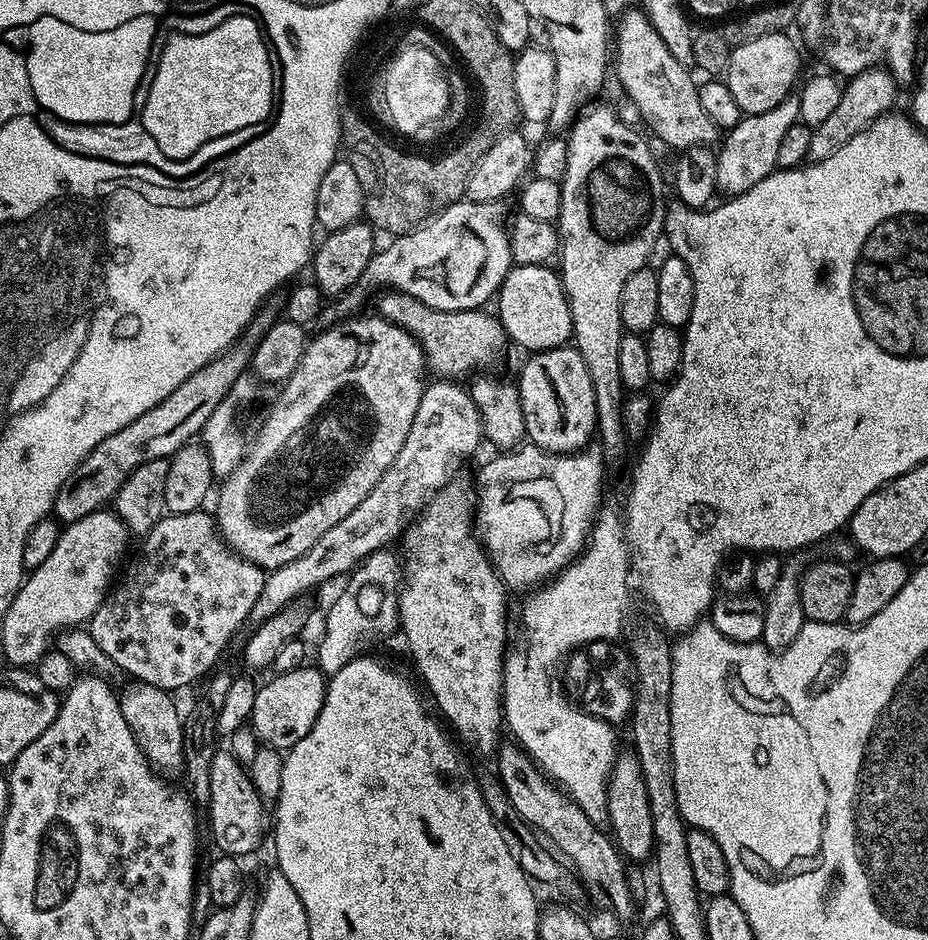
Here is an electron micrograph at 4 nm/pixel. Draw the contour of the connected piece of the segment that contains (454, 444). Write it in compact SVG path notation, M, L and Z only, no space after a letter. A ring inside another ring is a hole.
M448 378L433 381L425 387L418 402L418 410L414 414L410 434L406 434L406 442L402 442L402 450L396 452L394 462L390 462L386 474L378 478L378 486L370 490L362 506L326 530L326 534L322 534L306 554L294 562L273 567L273 572L265 575L264 588L252 608L252 616L257 621L267 620L273 613L291 605L299 592L308 592L335 576L351 573L357 565L369 559L371 552L386 547L396 535L397 539L405 531L410 517L419 513L455 477L452 475L467 456L475 454L476 447L484 440L484 426L478 406L472 401L471 391L460 385L463 383Z

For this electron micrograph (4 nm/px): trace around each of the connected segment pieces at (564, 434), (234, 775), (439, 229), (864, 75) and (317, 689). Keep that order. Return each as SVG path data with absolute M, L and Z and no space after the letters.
M565 346L548 348L527 358L518 379L527 439L548 452L579 452L587 448L596 432L596 403L582 354L574 346Z
M228 752L211 753L210 802L206 815L212 819L212 836L219 851L226 856L245 858L260 844L264 831L270 828L270 812L252 784L245 765L239 764Z
M475 202L452 203L409 235L397 235L388 249L372 257L366 266L372 280L392 280L388 286L398 292L411 291L411 280L442 280L450 298L435 301L440 311L474 312L499 293L502 282L514 266L509 233L500 226L497 205Z
M880 67L868 68L851 77L841 91L837 109L818 128L813 129L810 149L807 150L807 161L816 163L825 160L845 145L850 137L856 136L878 117L885 115L891 109L889 107L894 100L894 87L896 82L892 76L887 69Z
M303 666L289 673L273 675L257 692L254 692L250 720L261 745L287 750L306 738L324 705L326 677L315 666Z

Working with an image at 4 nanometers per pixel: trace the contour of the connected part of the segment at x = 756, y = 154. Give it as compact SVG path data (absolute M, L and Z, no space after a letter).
M789 98L765 107L755 114L745 115L727 133L728 136L719 145L720 152L716 157L716 186L721 193L729 197L741 196L746 190L750 190L758 182L762 182L777 171L778 145L782 142L786 130L790 130L792 124L800 119L800 101Z

